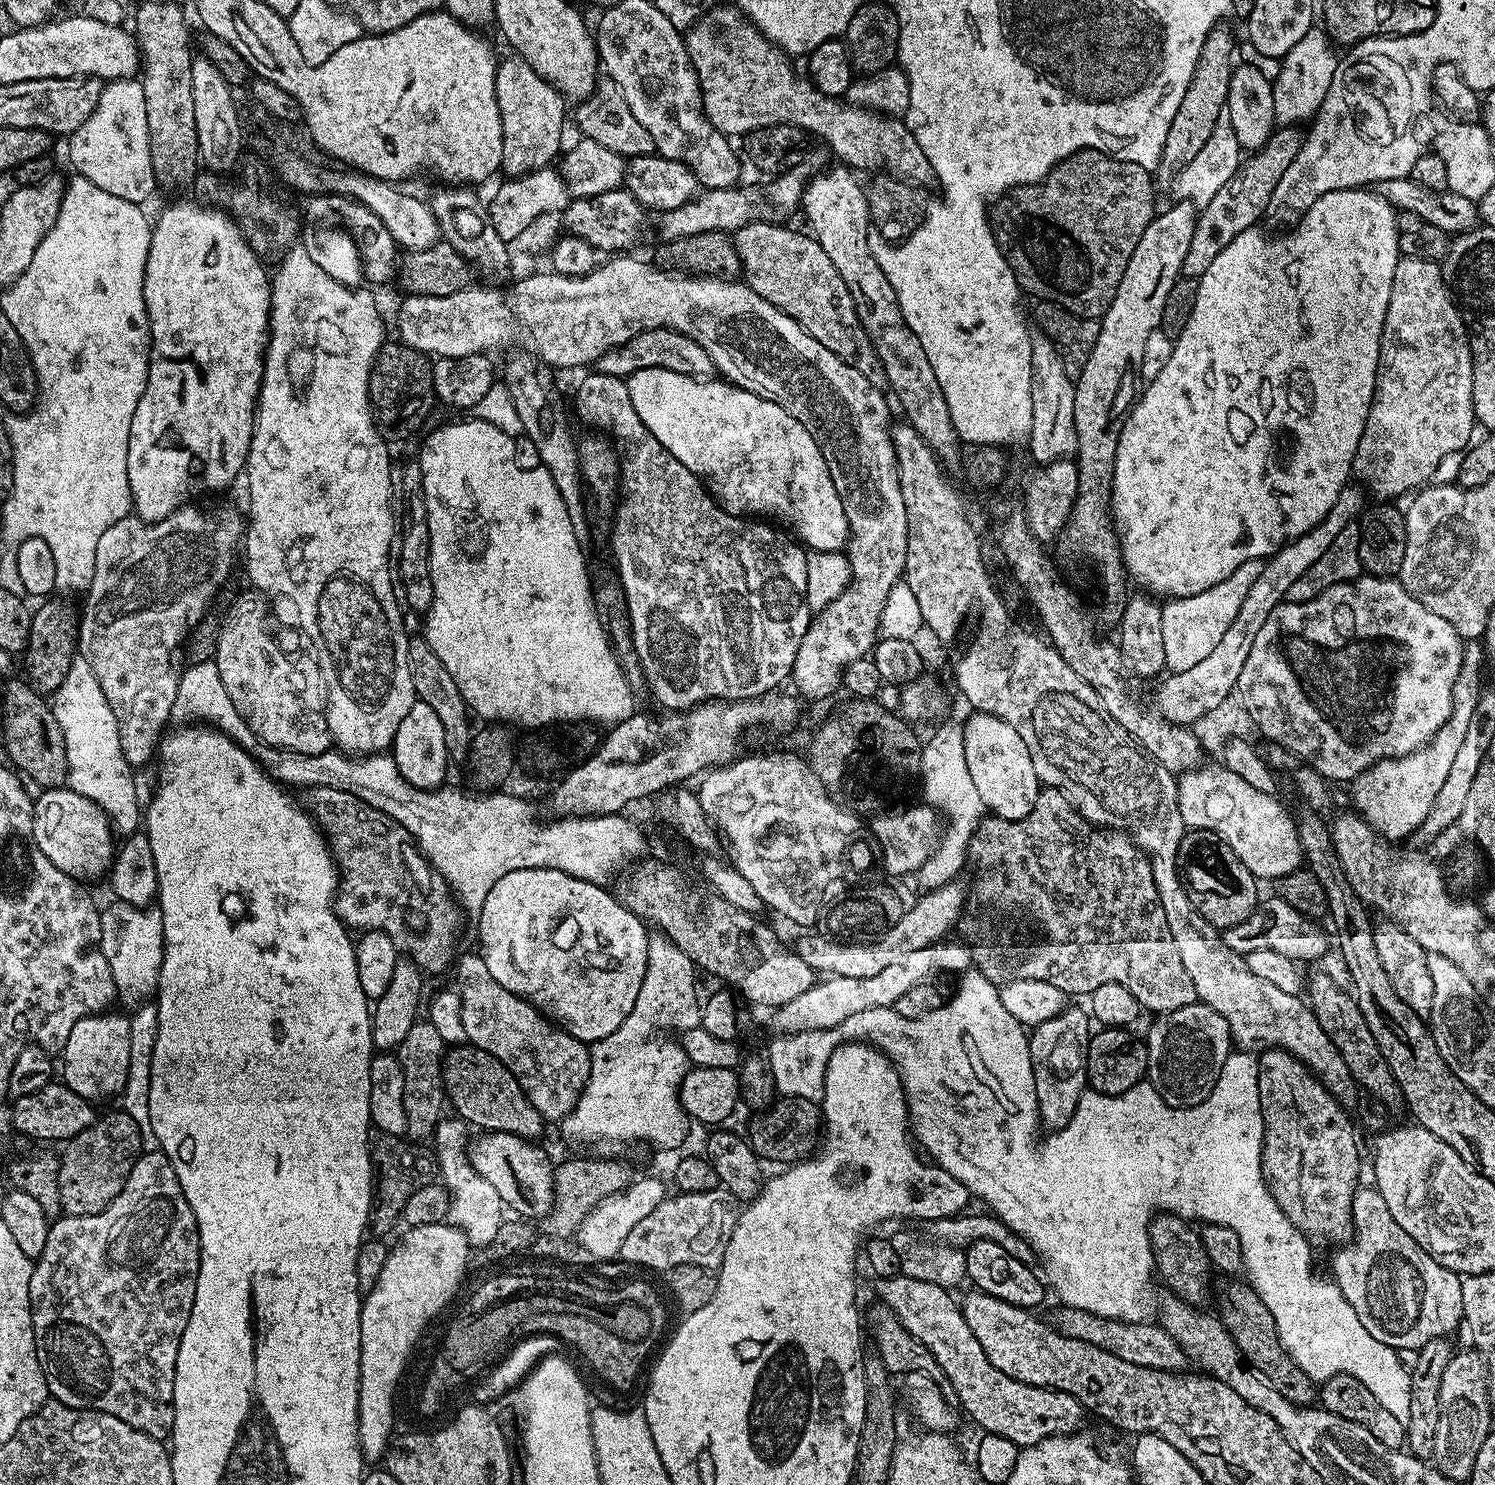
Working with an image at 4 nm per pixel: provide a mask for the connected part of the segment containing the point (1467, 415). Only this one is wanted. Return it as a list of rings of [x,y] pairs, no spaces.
[[[1401,255],[1398,266],[1394,266],[1390,306],[1386,306],[1386,322],[1382,326],[1376,393],[1372,395],[1362,438],[1358,438],[1352,476],[1361,480],[1359,483],[1373,501],[1399,501],[1399,496],[1407,497],[1425,487],[1447,456],[1463,453],[1473,439],[1472,428],[1476,427],[1469,325],[1444,280],[1443,267],[1434,260]]]

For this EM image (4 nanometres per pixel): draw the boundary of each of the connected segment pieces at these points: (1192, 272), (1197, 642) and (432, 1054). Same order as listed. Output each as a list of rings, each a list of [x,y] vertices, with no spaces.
[[[1296,126],[1277,127],[1272,137],[1255,154],[1249,155],[1252,156],[1249,160],[1247,157],[1241,163],[1234,178],[1230,178],[1230,182],[1226,182],[1226,186],[1222,186],[1222,190],[1218,190],[1214,198],[1210,198],[1205,208],[1199,209],[1194,238],[1190,238],[1190,250],[1186,250],[1183,270],[1185,277],[1199,278],[1210,267],[1210,262],[1214,262],[1214,258],[1218,258],[1218,254],[1222,254],[1222,250],[1226,250],[1226,246],[1230,246],[1234,238],[1238,238],[1238,234],[1242,234],[1247,228],[1257,227],[1261,223],[1259,220],[1265,219],[1270,194],[1274,194],[1274,186],[1278,186],[1278,178],[1282,178],[1286,166],[1290,166],[1290,162],[1298,158],[1302,143],[1300,131]]]
[[[1259,560],[1242,562],[1242,566],[1238,566],[1238,570],[1230,574],[1230,578],[1218,582],[1218,586],[1210,586],[1210,590],[1202,590],[1202,594],[1169,599],[1161,607],[1162,646],[1166,649],[1166,669],[1169,673],[1190,670],[1193,666],[1198,666],[1198,662],[1210,658],[1210,653],[1214,646],[1218,646],[1222,634],[1226,634],[1230,622],[1234,622],[1238,606],[1242,606],[1242,598],[1246,598],[1250,586],[1254,586],[1261,567]]]
[[[427,1018],[417,1019],[398,1047],[402,1078],[404,1079],[404,1102],[406,1104],[407,1135],[428,1136],[435,1133],[437,1124],[445,1115],[444,1053],[445,1042]]]

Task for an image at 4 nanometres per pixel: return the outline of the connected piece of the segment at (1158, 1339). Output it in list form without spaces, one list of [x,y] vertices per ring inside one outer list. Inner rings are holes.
[[[1061,1307],[1059,1311],[1058,1327],[1062,1334],[1066,1334],[1066,1338],[1090,1342],[1118,1358],[1126,1358],[1126,1362],[1134,1362],[1134,1366],[1146,1366],[1150,1370],[1182,1372],[1189,1367],[1190,1361],[1182,1346],[1178,1346],[1178,1342],[1174,1342],[1172,1335],[1159,1323],[1124,1324],[1120,1320],[1107,1320],[1077,1308]]]

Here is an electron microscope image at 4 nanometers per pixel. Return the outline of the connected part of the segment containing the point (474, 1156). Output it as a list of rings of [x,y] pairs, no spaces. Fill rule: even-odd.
[[[487,1132],[477,1135],[480,1136],[471,1141],[468,1149],[468,1157],[471,1165],[478,1170],[482,1178],[486,1178],[502,1198],[502,1202],[513,1213],[534,1214],[544,1212],[538,1210],[538,1198],[540,1196],[552,1196],[556,1190],[540,1190],[540,1180],[546,1172],[554,1171],[554,1160],[551,1160],[542,1149],[539,1143],[524,1140],[521,1136],[508,1134],[506,1132]]]

